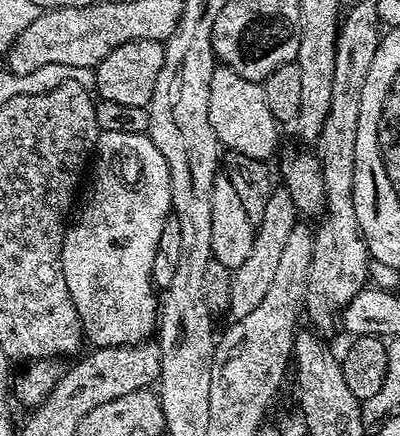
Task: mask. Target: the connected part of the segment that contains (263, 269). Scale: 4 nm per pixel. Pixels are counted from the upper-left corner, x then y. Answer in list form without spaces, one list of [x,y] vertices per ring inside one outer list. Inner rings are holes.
[[[283,186],[273,187],[266,202],[266,214],[262,214],[262,218],[255,225],[256,241],[254,246],[250,246],[250,258],[246,258],[246,262],[242,262],[242,266],[234,270],[231,300],[227,311],[233,321],[246,318],[246,314],[250,314],[250,310],[254,310],[258,302],[262,302],[266,289],[274,283],[274,274],[278,270],[278,261],[282,259],[282,250],[290,239],[290,230],[294,230],[297,222],[298,211],[291,200],[290,192]]]

